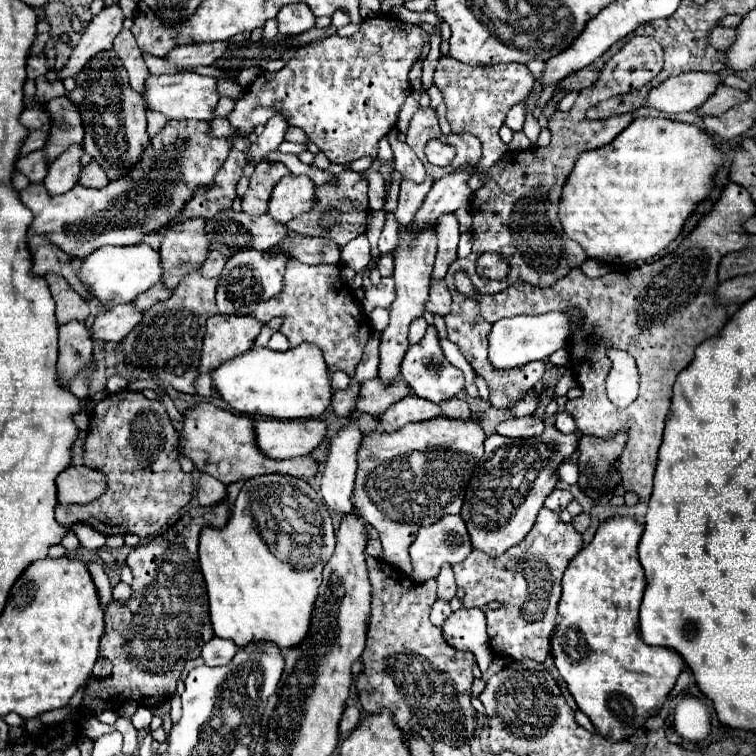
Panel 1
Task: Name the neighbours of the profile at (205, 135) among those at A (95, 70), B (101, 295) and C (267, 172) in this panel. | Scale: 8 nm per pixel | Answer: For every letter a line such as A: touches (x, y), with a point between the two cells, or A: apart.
A: touches (133, 164)
B: touches (95, 250)
C: apart

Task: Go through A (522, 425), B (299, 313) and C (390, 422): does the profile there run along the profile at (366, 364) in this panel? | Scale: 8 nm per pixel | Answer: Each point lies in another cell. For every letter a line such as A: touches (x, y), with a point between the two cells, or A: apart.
A: apart
B: touches (362, 353)
C: apart

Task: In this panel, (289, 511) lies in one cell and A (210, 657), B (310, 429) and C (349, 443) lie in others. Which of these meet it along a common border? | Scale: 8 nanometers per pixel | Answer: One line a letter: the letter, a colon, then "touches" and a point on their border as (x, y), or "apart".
A: touches (227, 638)
B: apart
C: touches (323, 500)

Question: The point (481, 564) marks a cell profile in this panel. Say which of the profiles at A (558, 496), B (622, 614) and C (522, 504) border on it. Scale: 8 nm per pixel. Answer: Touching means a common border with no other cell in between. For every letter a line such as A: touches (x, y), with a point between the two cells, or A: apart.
A: touches (552, 509)
B: touches (560, 597)
C: touches (511, 546)

